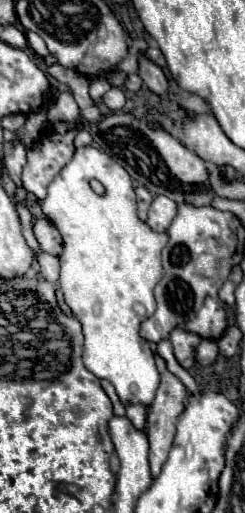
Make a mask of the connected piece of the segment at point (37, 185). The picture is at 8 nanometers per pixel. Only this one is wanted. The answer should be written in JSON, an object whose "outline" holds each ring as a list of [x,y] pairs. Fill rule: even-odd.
{"outline":[[[70,130],[64,136],[56,132],[42,134],[36,142],[36,148],[28,148],[28,164],[22,172],[22,186],[26,192],[32,192],[38,200],[46,198],[46,188],[52,182],[54,174],[74,154],[74,136],[78,130]]]}

